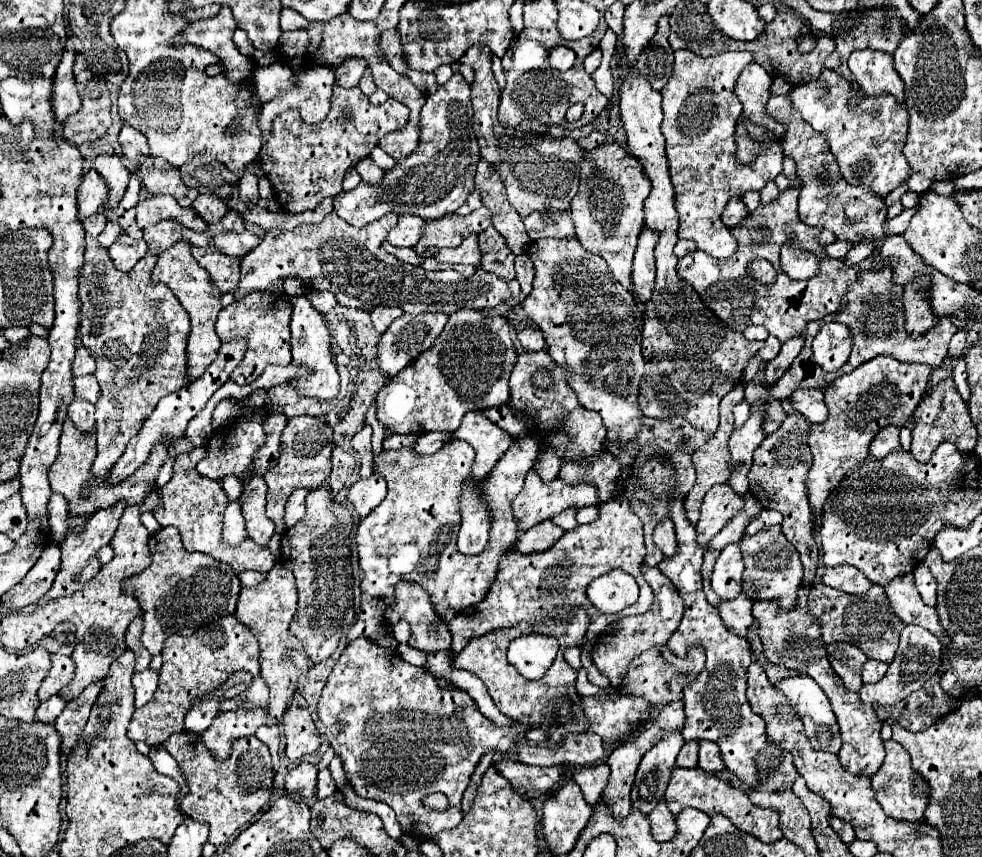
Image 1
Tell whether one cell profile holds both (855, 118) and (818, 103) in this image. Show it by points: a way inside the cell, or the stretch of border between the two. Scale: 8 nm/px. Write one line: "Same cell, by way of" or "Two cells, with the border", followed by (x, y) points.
Same cell, by way of (821, 113)

